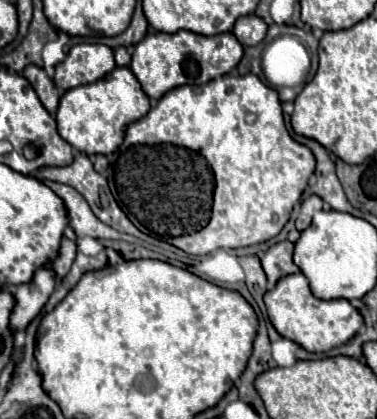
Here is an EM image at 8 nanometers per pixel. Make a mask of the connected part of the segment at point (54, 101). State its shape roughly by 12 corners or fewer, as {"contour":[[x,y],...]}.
{"contour":[[28,65],[22,75],[54,115],[60,97],[44,69]]}

